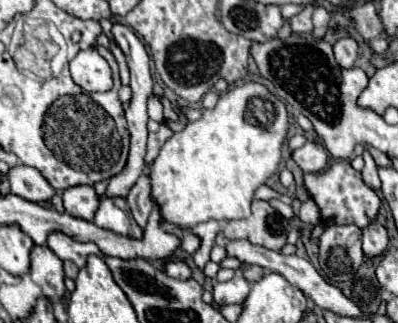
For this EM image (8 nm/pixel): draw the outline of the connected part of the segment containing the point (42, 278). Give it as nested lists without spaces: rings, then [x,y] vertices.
[[[34,245],[30,251],[30,277],[42,287],[44,297],[52,299],[62,297],[66,293],[64,287],[64,271],[62,261],[46,247],[46,245]]]

